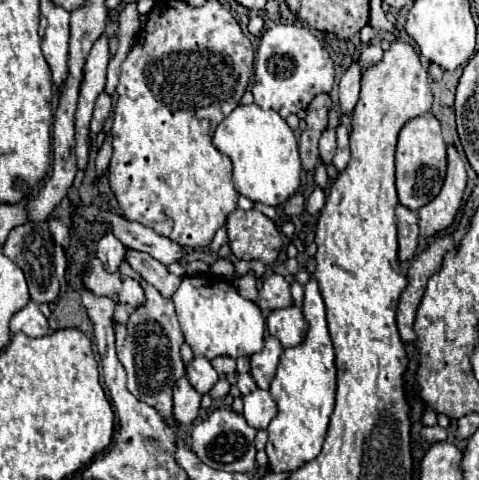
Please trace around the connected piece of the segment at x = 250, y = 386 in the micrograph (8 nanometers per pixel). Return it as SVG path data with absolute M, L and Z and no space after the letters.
M237 375L237 387L239 387L239 391L241 391L241 395L247 395L247 393L251 393L251 391L255 391L257 389L257 385L255 385L255 381L253 381L253 377L251 375Z

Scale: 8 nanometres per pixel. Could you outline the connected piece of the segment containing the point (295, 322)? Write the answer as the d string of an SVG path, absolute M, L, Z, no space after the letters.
M289 305L285 309L271 311L267 317L267 329L273 337L277 337L283 343L283 347L293 347L301 343L301 331L305 331L301 307Z

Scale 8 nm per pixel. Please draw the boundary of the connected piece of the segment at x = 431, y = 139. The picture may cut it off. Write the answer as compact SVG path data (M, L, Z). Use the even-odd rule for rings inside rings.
M415 117L405 123L397 141L397 193L399 203L411 211L419 211L427 205L439 191L445 179L445 141L441 137L441 127L435 117Z

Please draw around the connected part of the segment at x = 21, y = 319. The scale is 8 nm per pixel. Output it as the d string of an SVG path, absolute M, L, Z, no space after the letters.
M29 301L21 311L11 317L11 331L23 331L29 337L43 337L49 333L49 323L45 315L39 311L37 303Z

